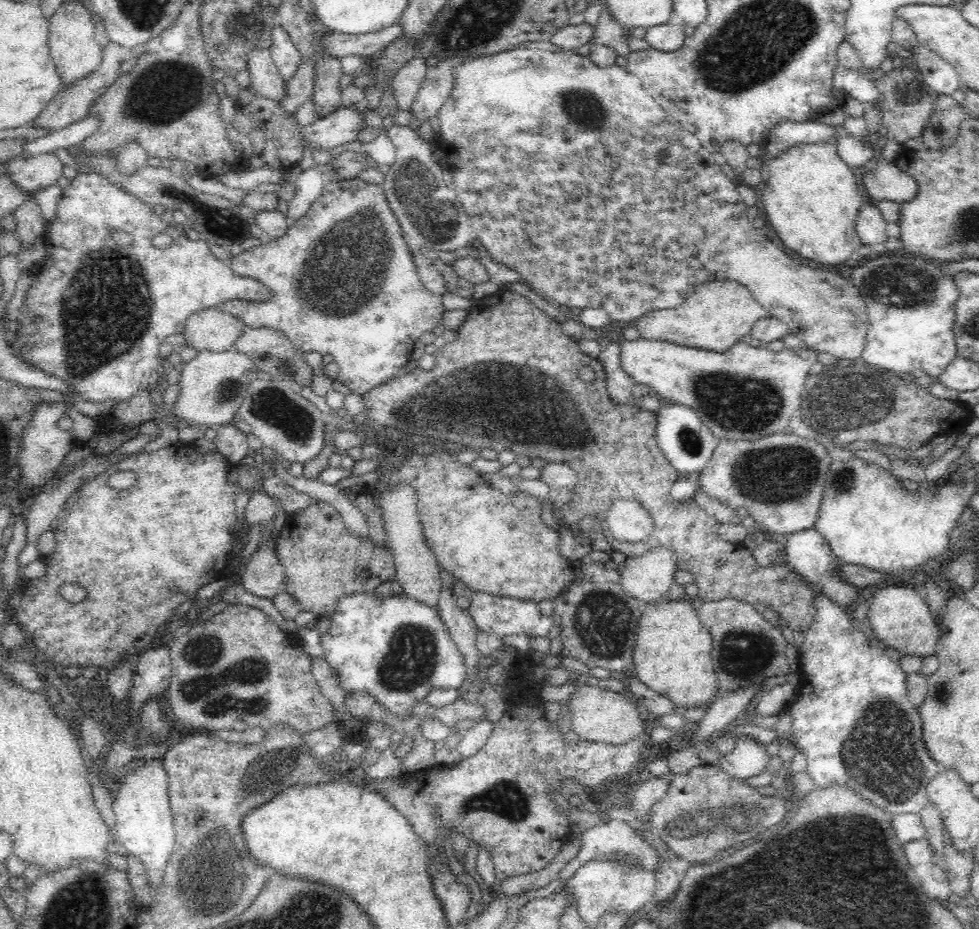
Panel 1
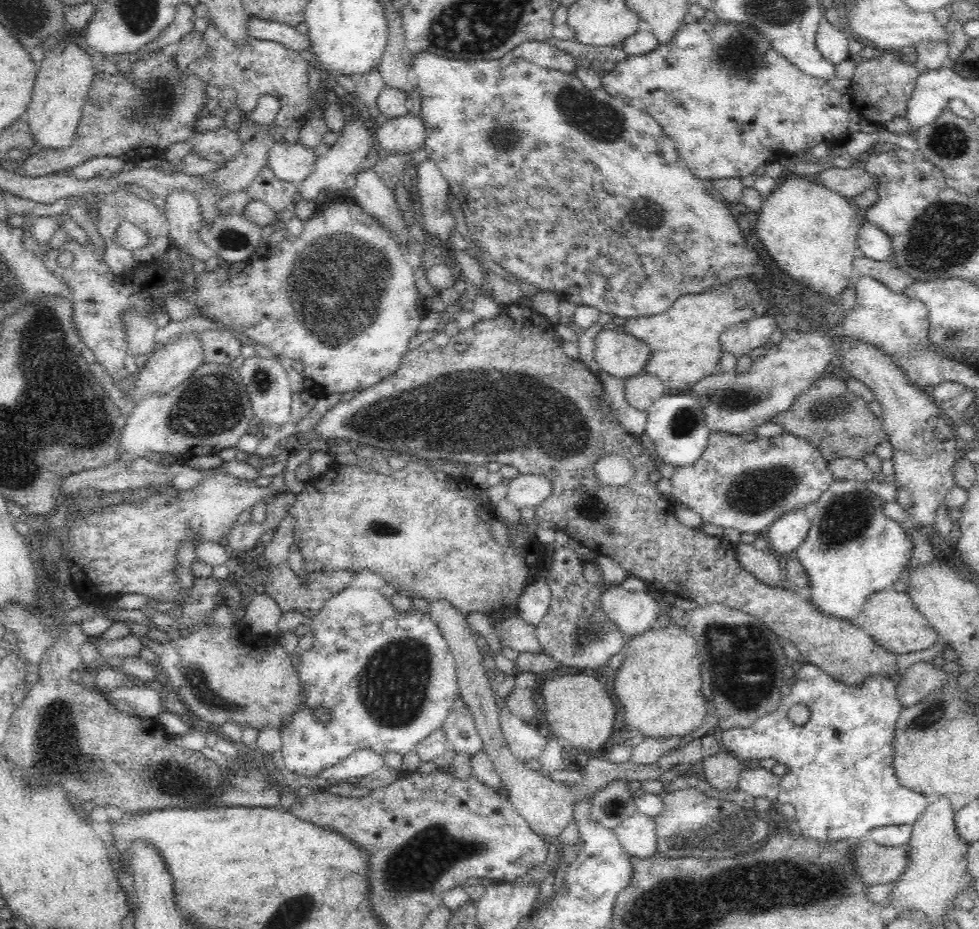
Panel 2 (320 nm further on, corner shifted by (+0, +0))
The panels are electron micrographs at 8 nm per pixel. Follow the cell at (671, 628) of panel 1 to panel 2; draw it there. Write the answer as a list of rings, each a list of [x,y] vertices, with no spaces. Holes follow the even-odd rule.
[[[678,625],[653,626],[631,638],[629,649],[614,678],[614,694],[624,709],[624,727],[646,738],[668,738],[690,735],[706,716],[706,701],[702,693],[701,667],[703,659],[694,637]]]

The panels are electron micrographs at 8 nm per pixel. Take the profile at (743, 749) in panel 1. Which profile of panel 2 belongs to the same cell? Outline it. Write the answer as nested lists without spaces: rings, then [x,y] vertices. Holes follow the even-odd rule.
[[[743,768],[739,776],[739,788],[752,797],[765,798],[773,802],[778,798],[781,789],[780,777],[772,774],[770,769]]]

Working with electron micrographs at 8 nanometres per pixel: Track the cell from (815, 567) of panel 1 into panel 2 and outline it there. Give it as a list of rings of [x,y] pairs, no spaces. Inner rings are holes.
[[[792,508],[784,512],[767,529],[769,549],[776,555],[796,550],[811,528],[811,518],[806,515],[805,508]]]

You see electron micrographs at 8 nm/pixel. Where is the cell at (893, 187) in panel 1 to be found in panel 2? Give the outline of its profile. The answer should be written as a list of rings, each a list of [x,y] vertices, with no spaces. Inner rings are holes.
[[[857,162],[850,168],[828,167],[811,178],[823,188],[828,188],[848,200],[867,189],[876,188],[878,184],[878,179],[866,173],[864,167]]]

